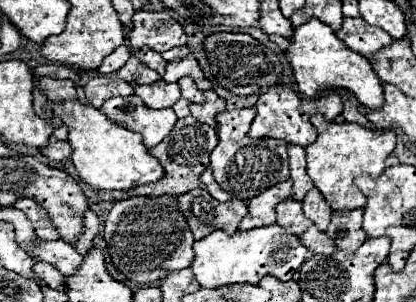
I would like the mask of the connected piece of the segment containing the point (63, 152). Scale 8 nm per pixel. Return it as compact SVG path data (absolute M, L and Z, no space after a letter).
M51 137L49 145L43 147L41 153L45 157L49 157L51 161L63 161L63 159L67 159L71 155L71 143L69 141L59 141L59 139Z

